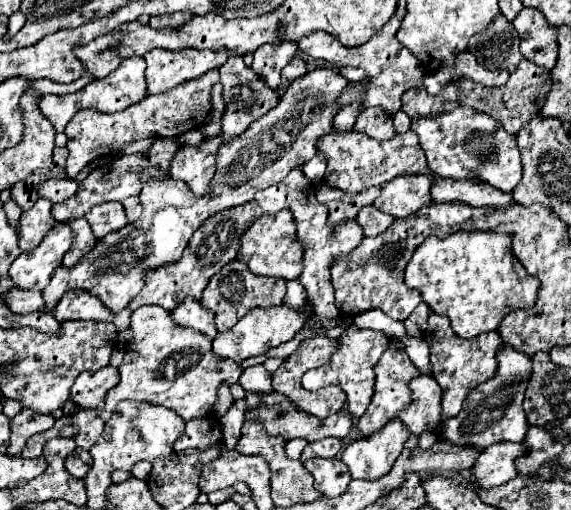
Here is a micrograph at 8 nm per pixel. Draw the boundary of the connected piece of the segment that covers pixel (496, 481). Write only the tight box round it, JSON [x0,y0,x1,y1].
[469,442,525,490]

